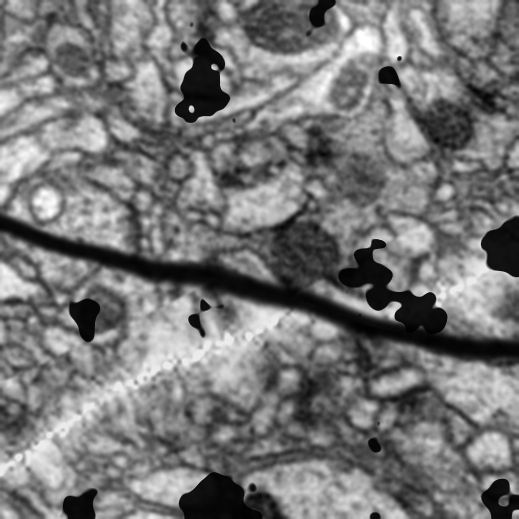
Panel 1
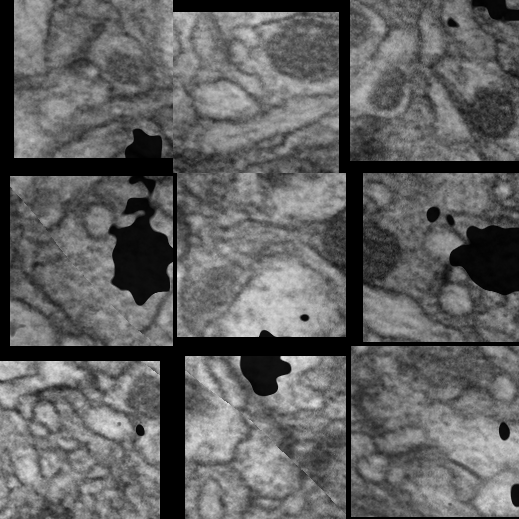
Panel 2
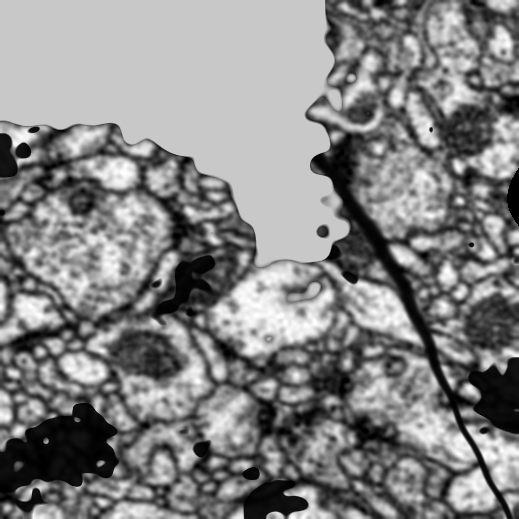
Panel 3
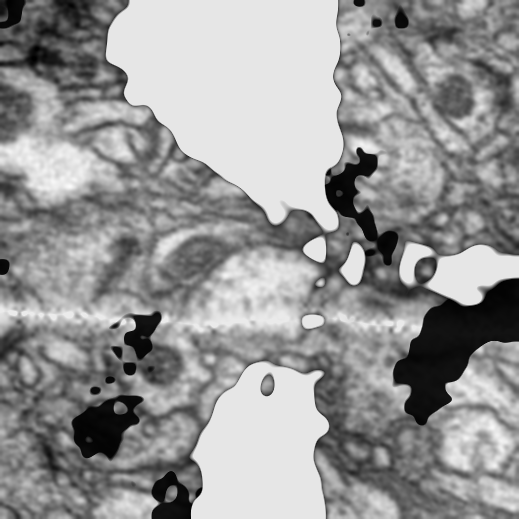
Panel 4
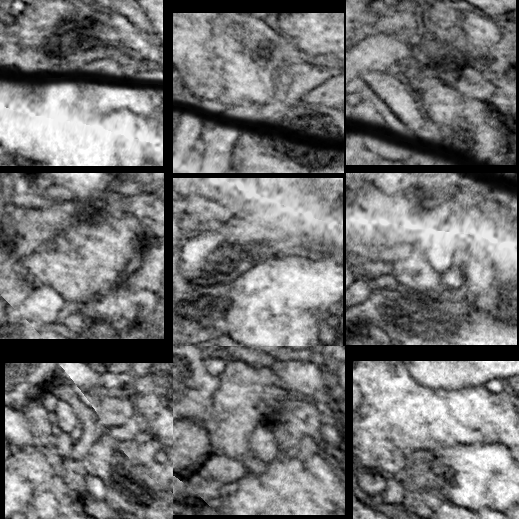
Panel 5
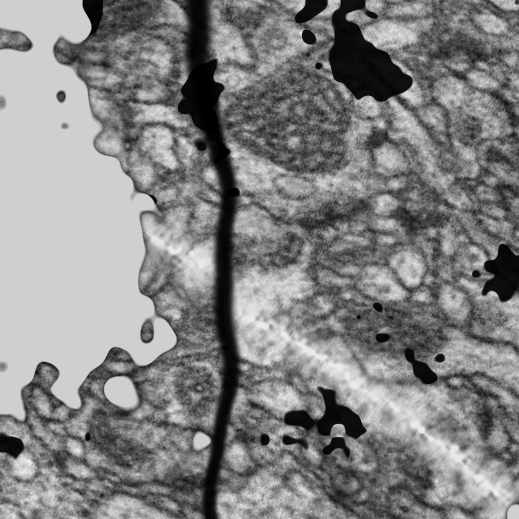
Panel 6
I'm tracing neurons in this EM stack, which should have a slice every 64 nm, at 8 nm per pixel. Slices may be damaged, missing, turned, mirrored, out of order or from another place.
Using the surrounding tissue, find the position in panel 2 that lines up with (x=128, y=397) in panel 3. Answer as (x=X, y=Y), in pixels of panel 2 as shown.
(x=147, y=448)

